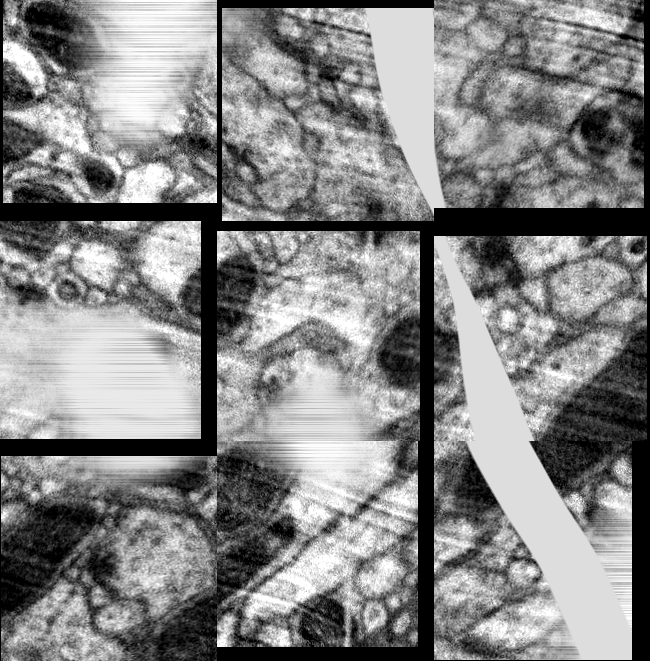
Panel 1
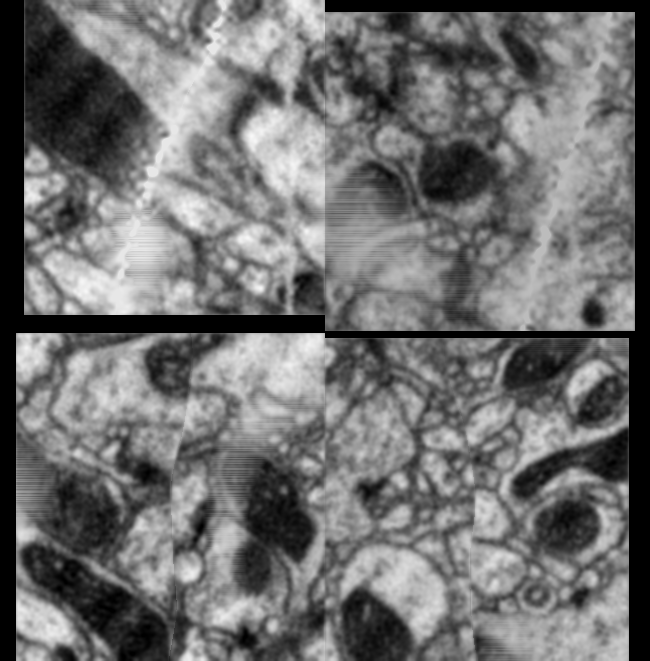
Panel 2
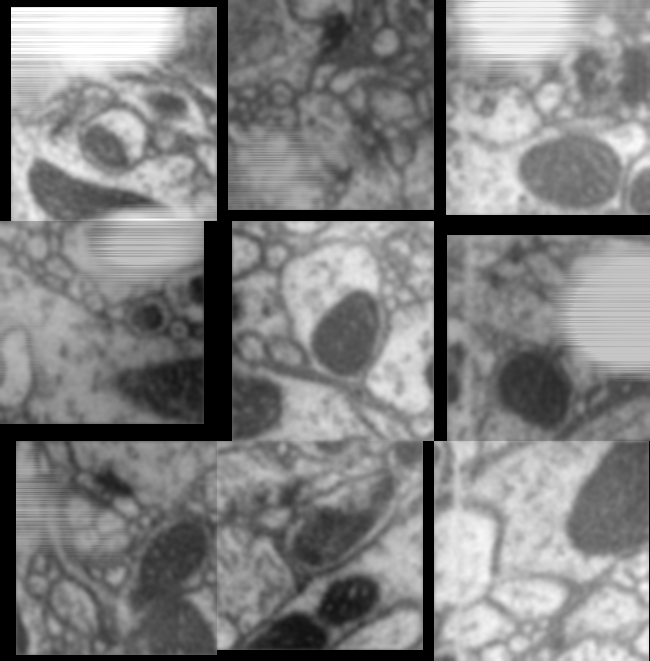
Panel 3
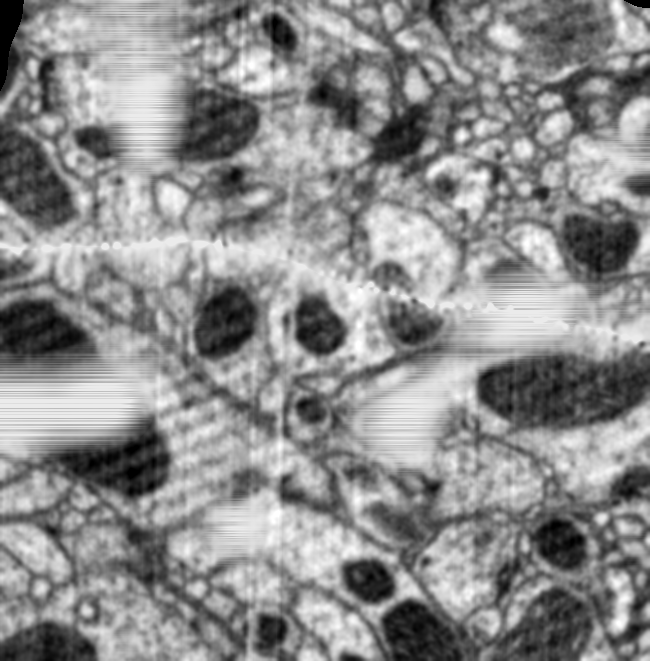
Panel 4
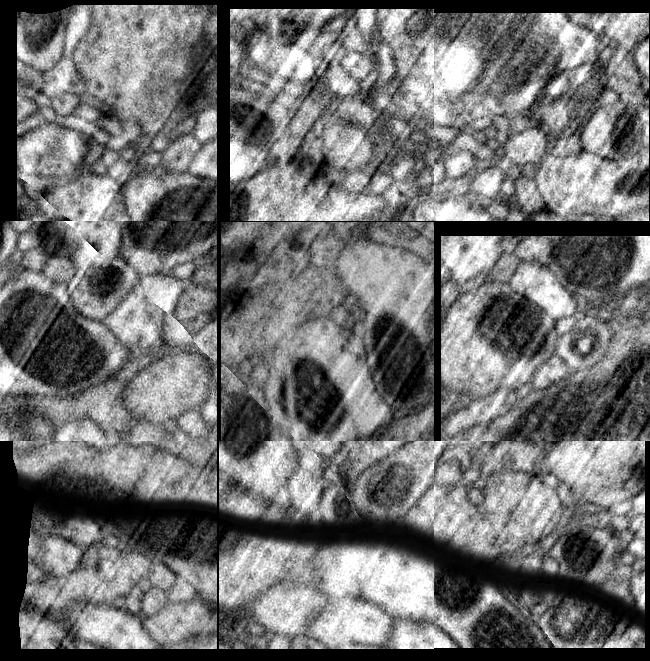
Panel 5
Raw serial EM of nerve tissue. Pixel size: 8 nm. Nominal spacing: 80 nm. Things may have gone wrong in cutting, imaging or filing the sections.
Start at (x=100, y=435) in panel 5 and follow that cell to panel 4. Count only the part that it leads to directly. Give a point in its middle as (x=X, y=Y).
(x=68, y=271)

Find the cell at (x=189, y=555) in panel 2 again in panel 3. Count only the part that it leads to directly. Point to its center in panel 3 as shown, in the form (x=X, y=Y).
(x=219, y=636)

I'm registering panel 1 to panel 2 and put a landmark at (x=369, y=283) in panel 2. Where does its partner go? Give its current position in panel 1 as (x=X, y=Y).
(x=601, y=252)

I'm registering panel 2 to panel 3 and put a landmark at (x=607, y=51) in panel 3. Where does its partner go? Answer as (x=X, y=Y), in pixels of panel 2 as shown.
(x=424, y=53)

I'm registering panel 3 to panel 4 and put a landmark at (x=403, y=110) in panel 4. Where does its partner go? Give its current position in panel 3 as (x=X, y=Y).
(x=363, y=131)

